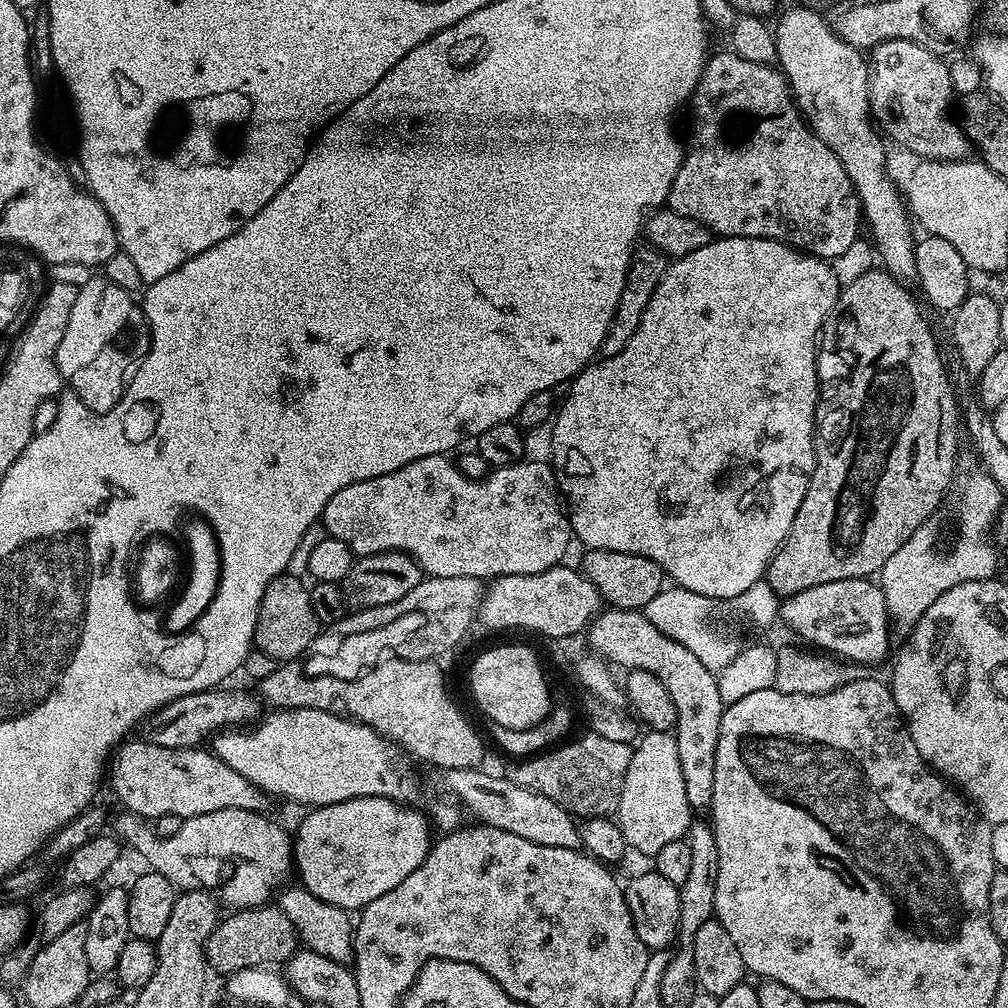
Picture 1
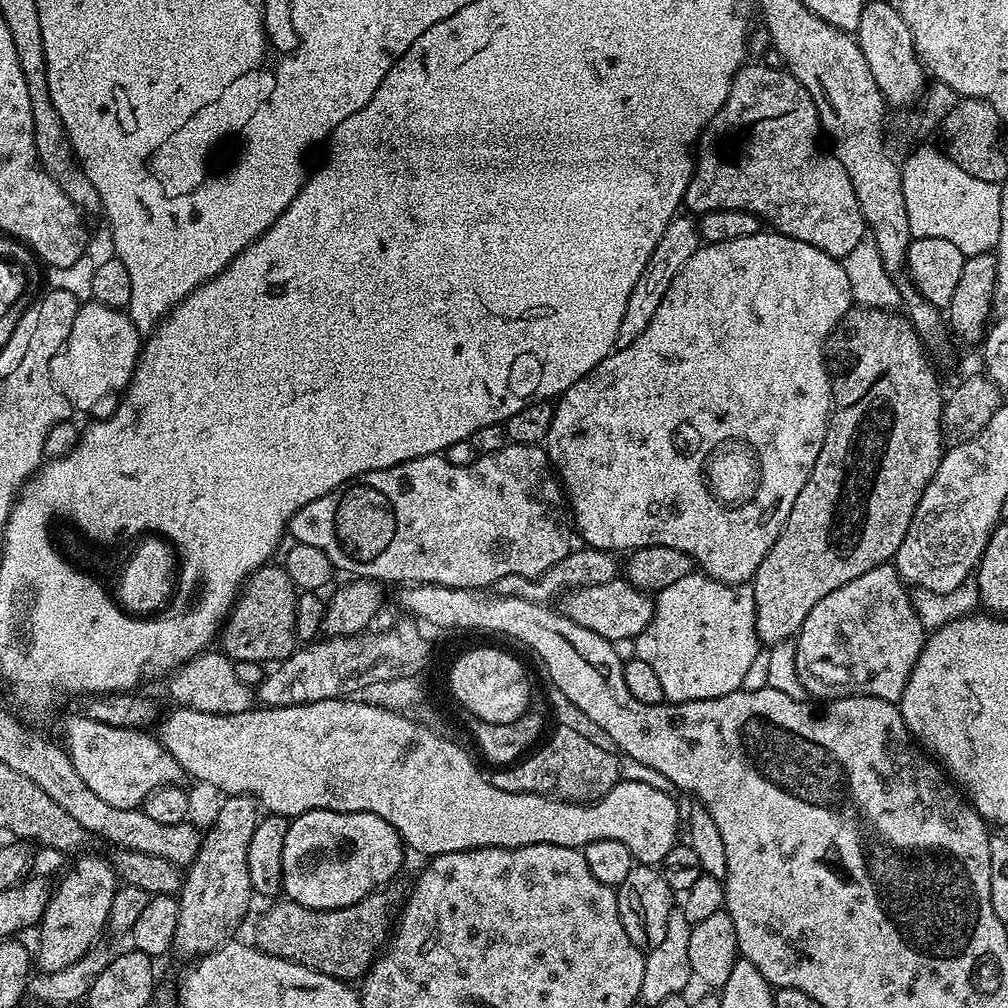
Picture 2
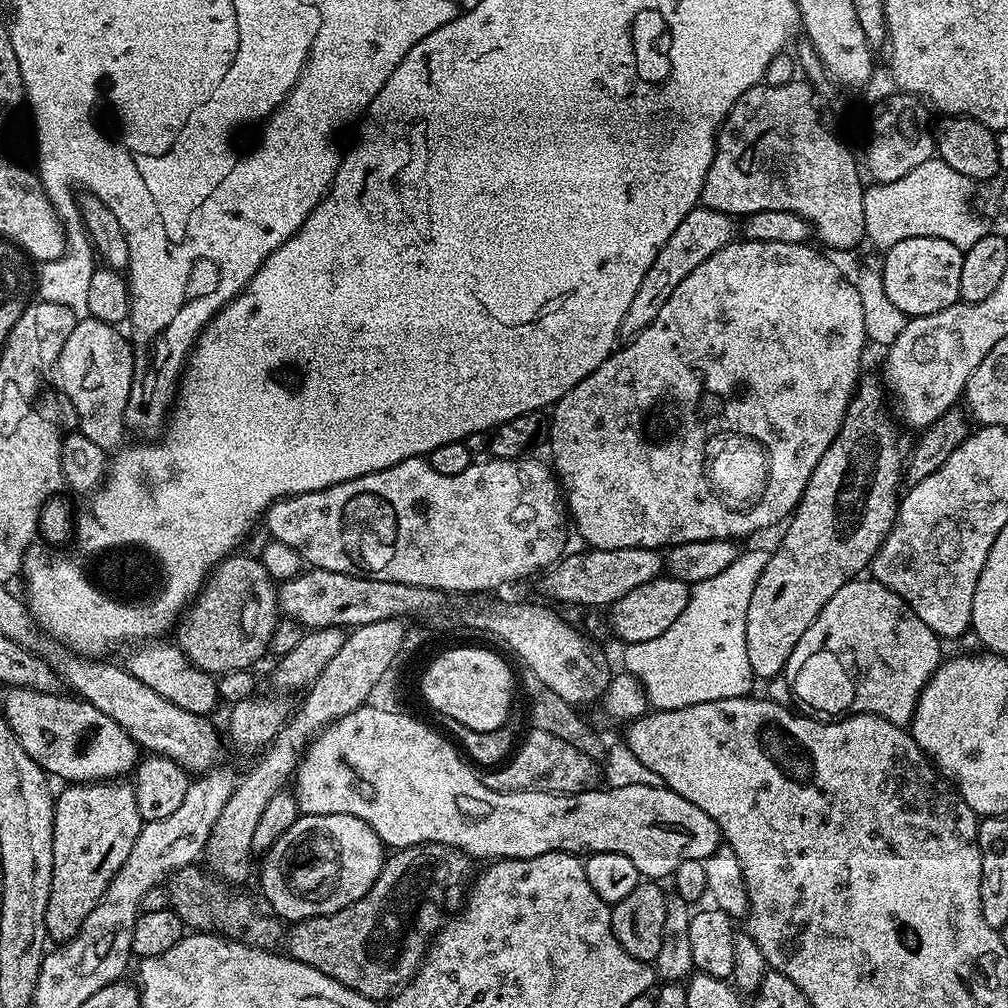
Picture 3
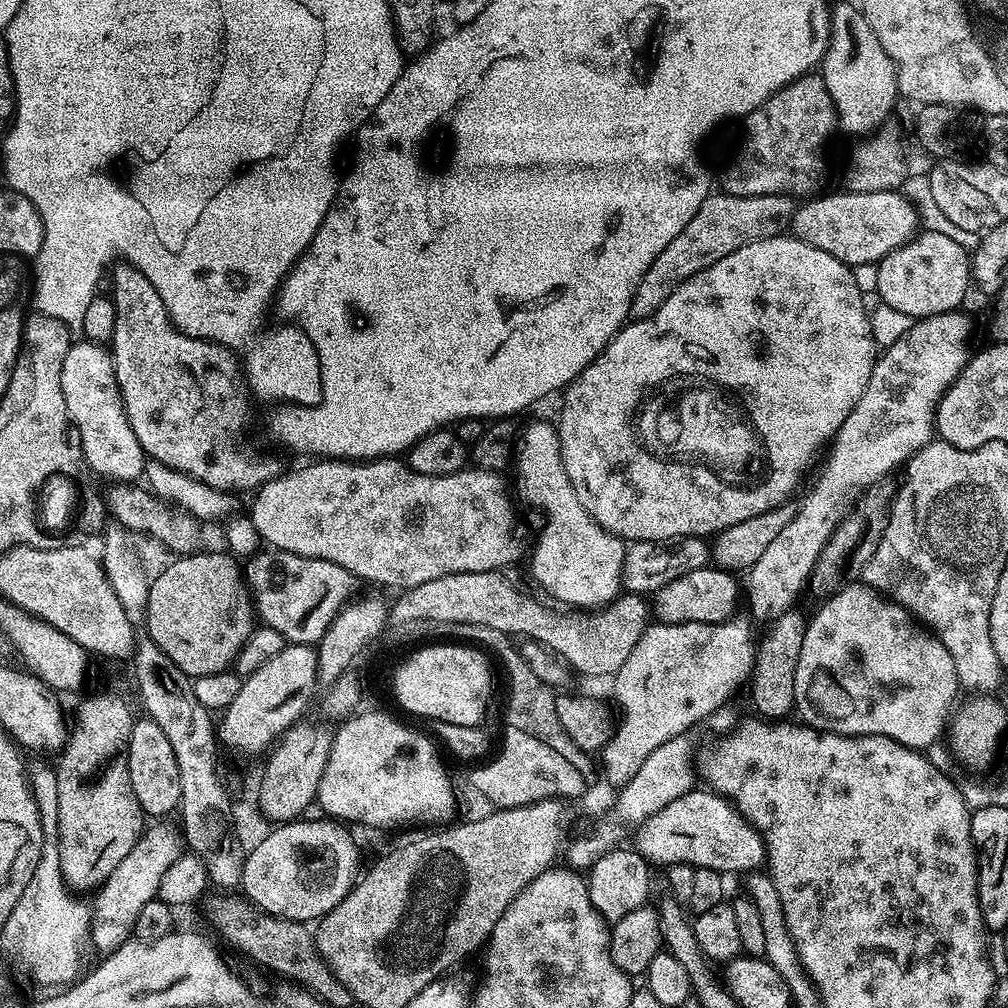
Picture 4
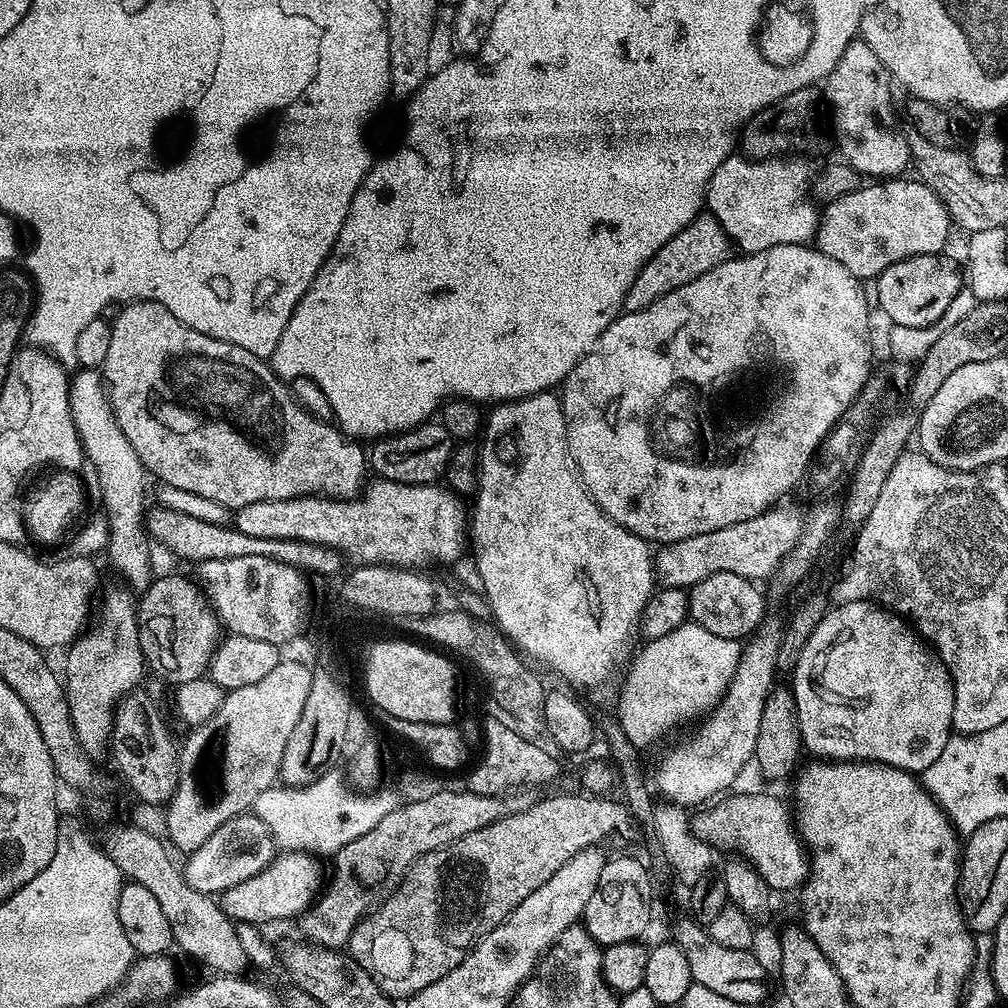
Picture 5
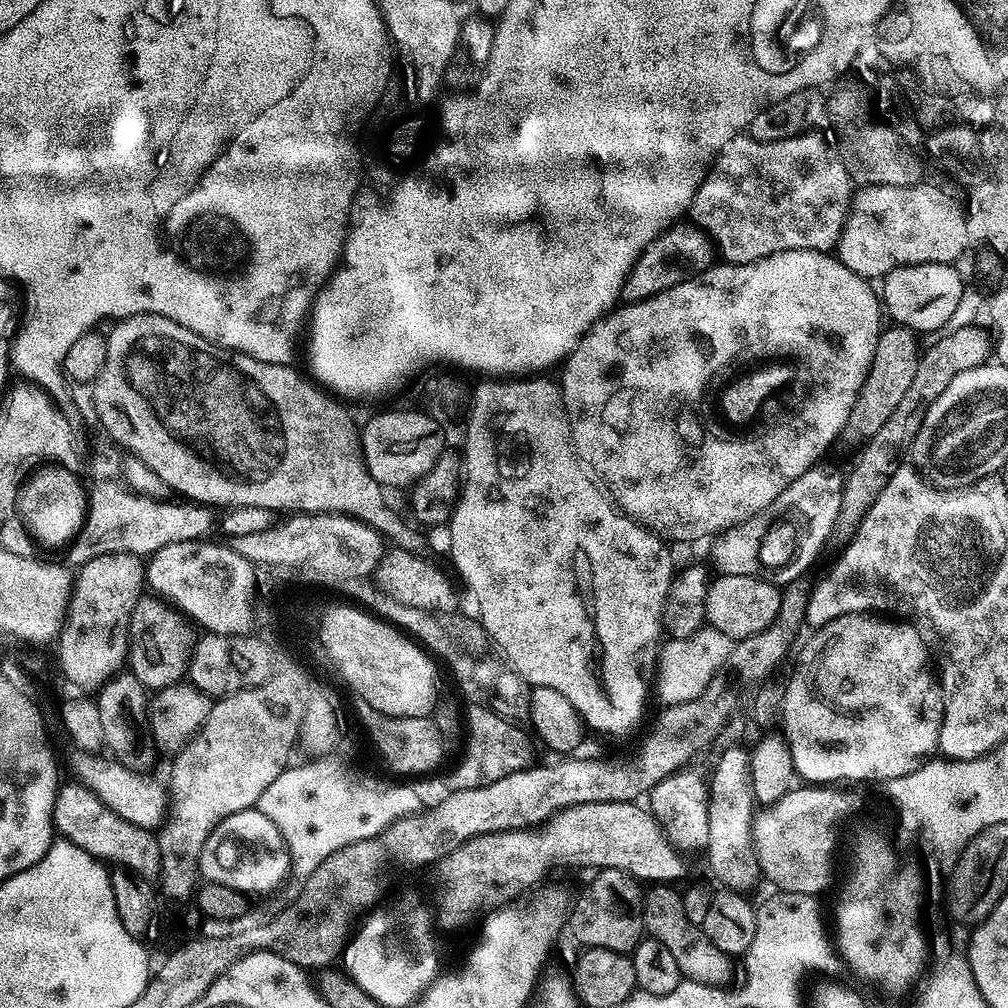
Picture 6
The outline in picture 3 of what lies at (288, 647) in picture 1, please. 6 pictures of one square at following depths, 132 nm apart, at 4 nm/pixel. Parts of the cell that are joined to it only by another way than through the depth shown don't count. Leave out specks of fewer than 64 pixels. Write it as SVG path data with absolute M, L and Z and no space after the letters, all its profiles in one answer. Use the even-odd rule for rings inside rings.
M240 555L227 556L212 569L199 596L192 601L182 622L177 623L174 629L175 643L186 653L188 661L204 672L223 674L256 666L252 664L269 655L270 638L276 629L276 621L282 616L277 581L255 555Z

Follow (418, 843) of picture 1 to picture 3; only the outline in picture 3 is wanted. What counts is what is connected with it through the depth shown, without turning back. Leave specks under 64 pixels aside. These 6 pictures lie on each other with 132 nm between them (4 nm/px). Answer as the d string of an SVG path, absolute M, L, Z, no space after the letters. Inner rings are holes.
M301 815L294 825L270 851L263 853L260 864L260 888L268 899L267 907L281 921L295 922L310 917L325 916L344 909L358 898L377 880L386 859L386 850L373 828L354 815Z

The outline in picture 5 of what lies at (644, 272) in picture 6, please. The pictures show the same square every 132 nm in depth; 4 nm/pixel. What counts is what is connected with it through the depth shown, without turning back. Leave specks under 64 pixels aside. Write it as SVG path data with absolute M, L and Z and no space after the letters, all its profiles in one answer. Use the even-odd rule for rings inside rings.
M711 214L696 216L694 222L686 226L686 230L674 234L674 238L670 238L670 242L666 242L666 246L662 246L662 250L658 250L658 254L654 254L654 258L650 258L646 266L642 266L638 278L634 278L634 286L630 286L626 294L623 311L646 310L646 306L678 290L678 286L686 286L686 282L694 282L694 278L706 274L706 270L714 270L714 266L729 259L733 248L734 244L726 230Z

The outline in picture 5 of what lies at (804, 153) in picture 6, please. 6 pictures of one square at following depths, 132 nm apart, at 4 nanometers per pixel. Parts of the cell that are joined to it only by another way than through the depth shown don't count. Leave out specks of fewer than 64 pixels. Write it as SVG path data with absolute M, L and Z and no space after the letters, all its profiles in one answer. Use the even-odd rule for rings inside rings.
M739 154L726 157L722 166L714 170L714 178L710 178L708 183L706 208L712 217L724 227L735 247L744 254L770 250L779 244L808 244L816 234L817 205L811 199L806 198L805 189L804 192L800 189L800 184L792 177L791 170L776 160L755 164L752 160L743 160Z

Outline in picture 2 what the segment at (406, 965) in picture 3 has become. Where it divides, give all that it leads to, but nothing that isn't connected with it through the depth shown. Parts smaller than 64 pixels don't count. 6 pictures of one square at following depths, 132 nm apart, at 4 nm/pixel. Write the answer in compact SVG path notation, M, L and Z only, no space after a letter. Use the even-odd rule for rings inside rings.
M388 890L372 891L357 904L338 909L310 909L289 900L277 901L278 904L261 918L256 928L255 945L261 952L301 964L310 970L318 970L322 974L334 977L335 980L359 981L368 975L368 969L372 967L390 940L390 925L394 920L394 912L392 916L392 896L386 891Z

